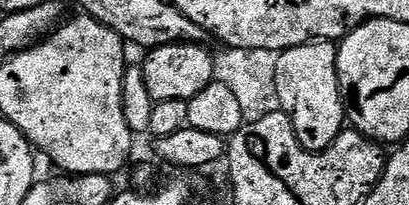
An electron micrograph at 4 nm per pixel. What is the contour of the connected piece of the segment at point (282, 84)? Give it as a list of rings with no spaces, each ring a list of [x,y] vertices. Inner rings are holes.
[[[318,39],[284,50],[275,67],[275,87],[279,91],[280,112],[291,119],[302,147],[312,153],[331,147],[347,125],[337,74],[337,45],[329,39]]]

